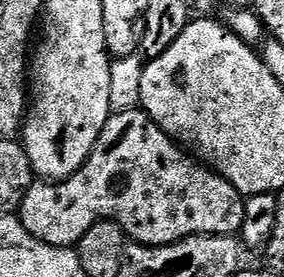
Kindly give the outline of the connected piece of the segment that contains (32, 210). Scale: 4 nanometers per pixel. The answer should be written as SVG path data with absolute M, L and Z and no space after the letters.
M137 107L122 113L111 112L80 171L65 177L63 181L35 180L24 195L17 216L30 237L61 249L77 246L84 231L101 221L116 222L131 242L172 245L196 235L232 237L240 234L246 200L243 193L228 183L228 179L191 156L149 114Z

